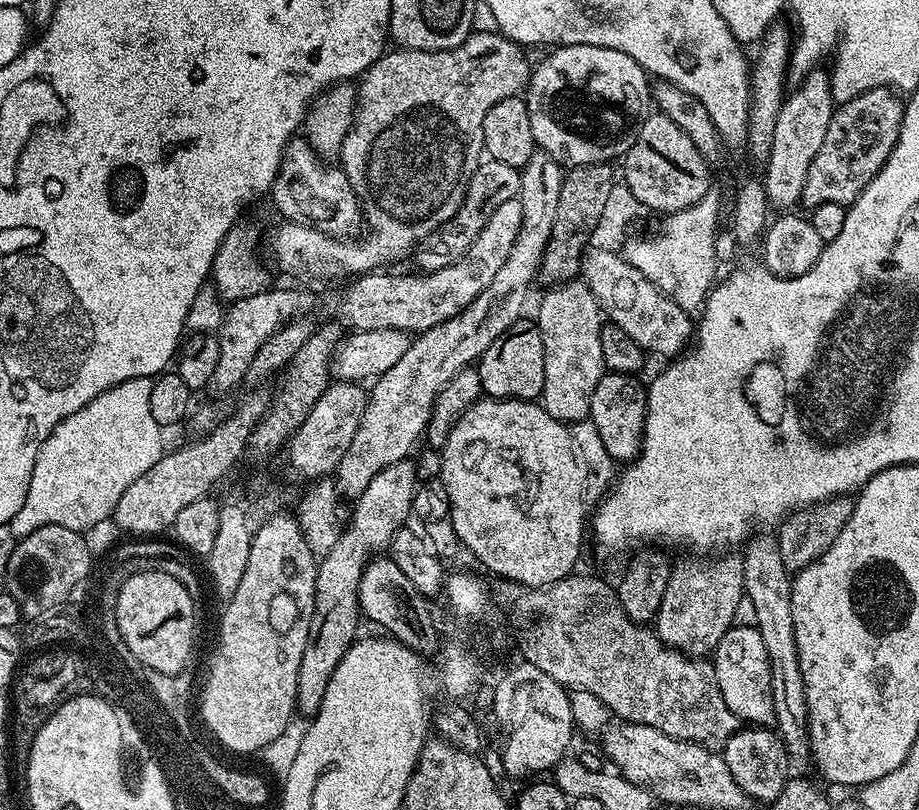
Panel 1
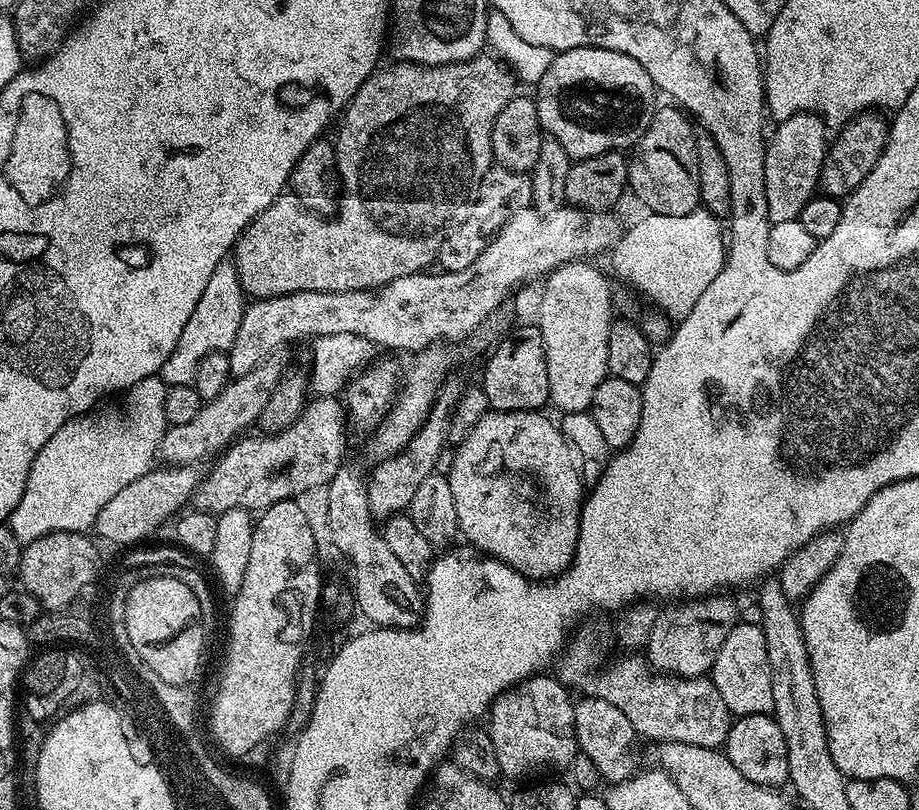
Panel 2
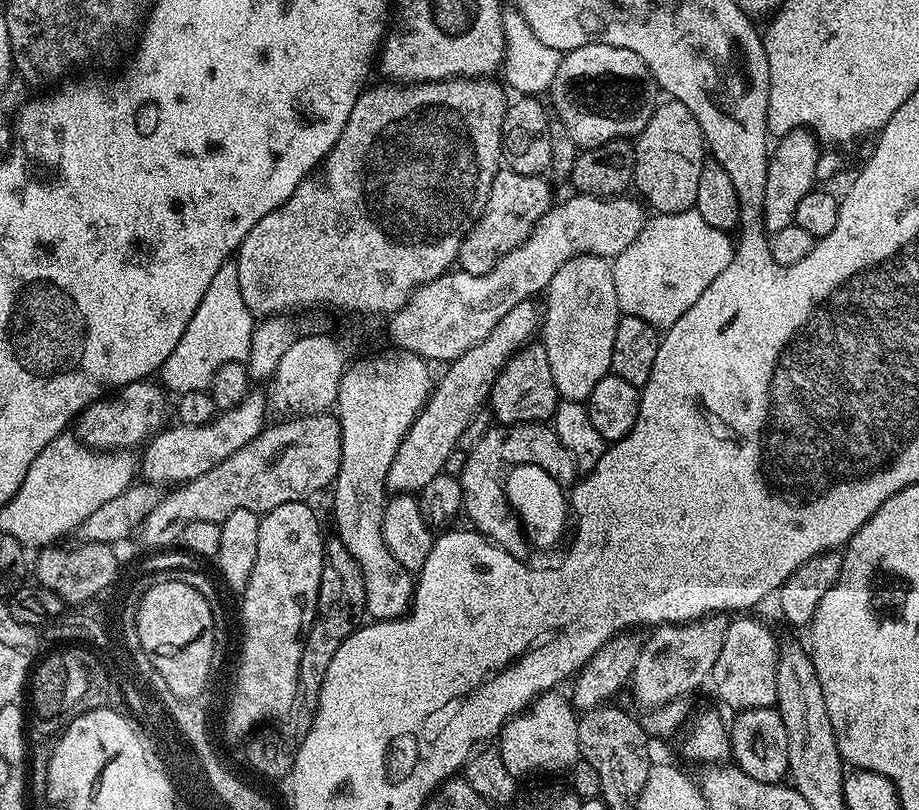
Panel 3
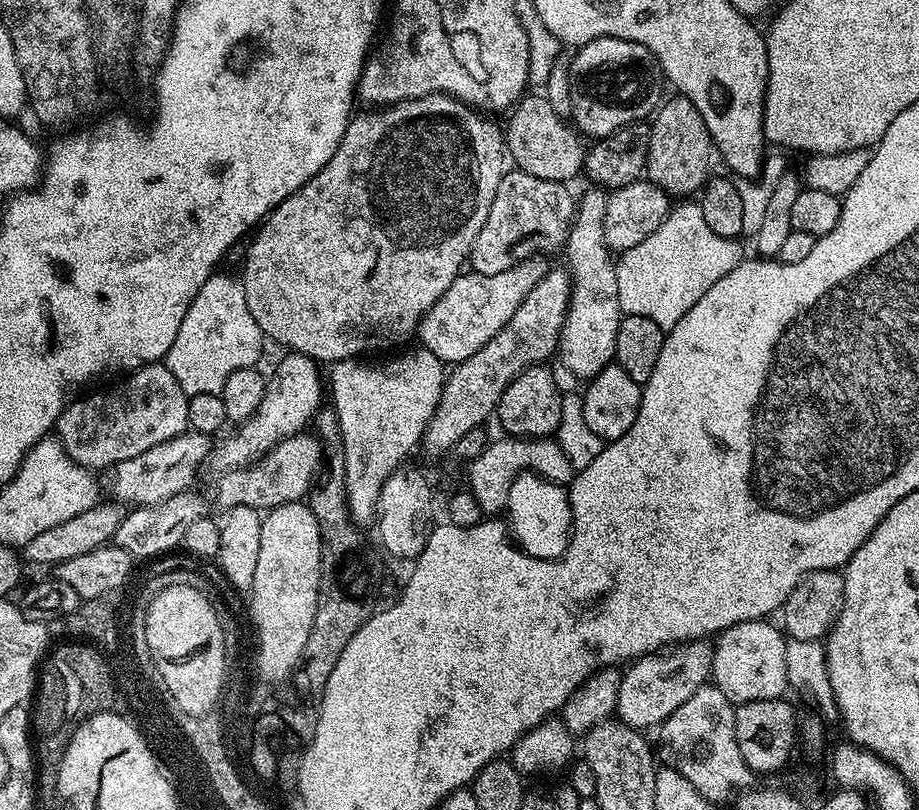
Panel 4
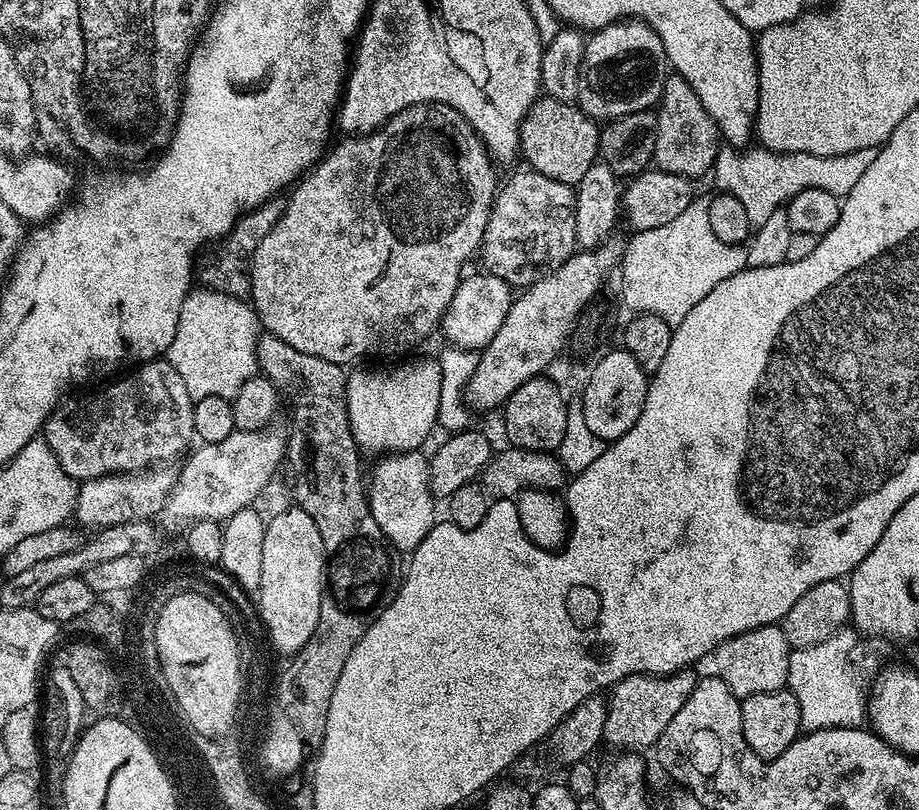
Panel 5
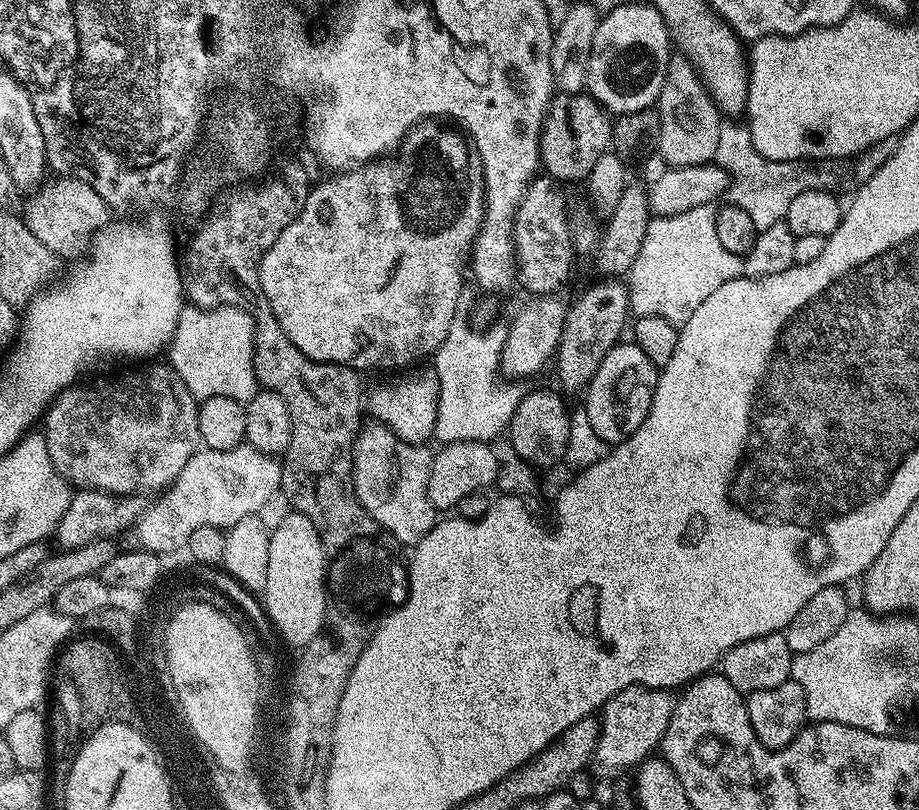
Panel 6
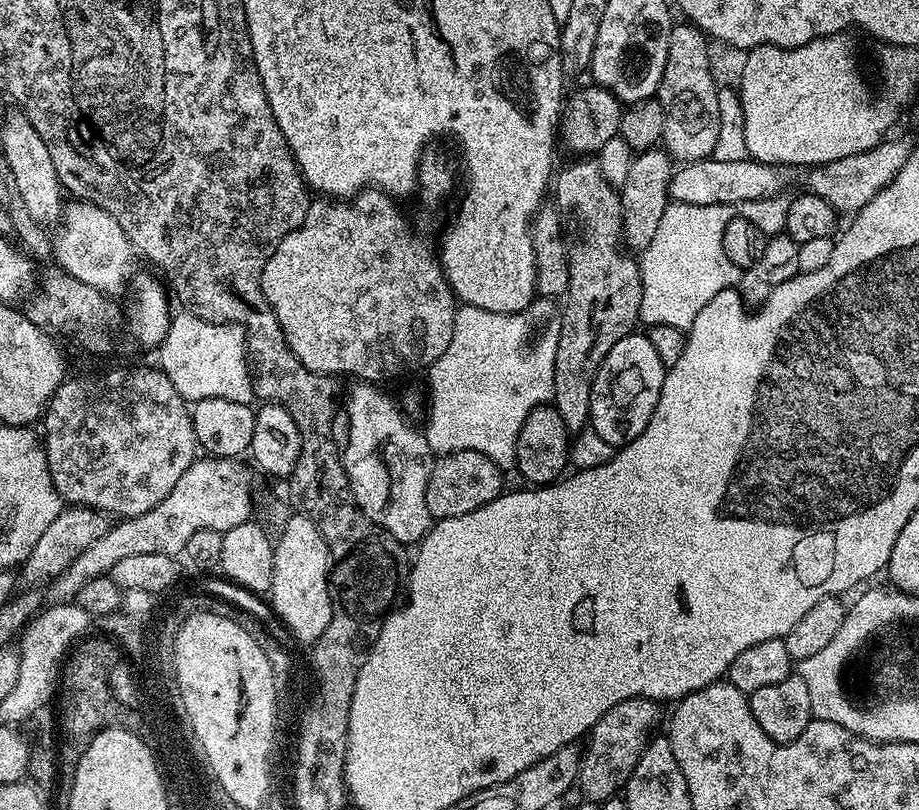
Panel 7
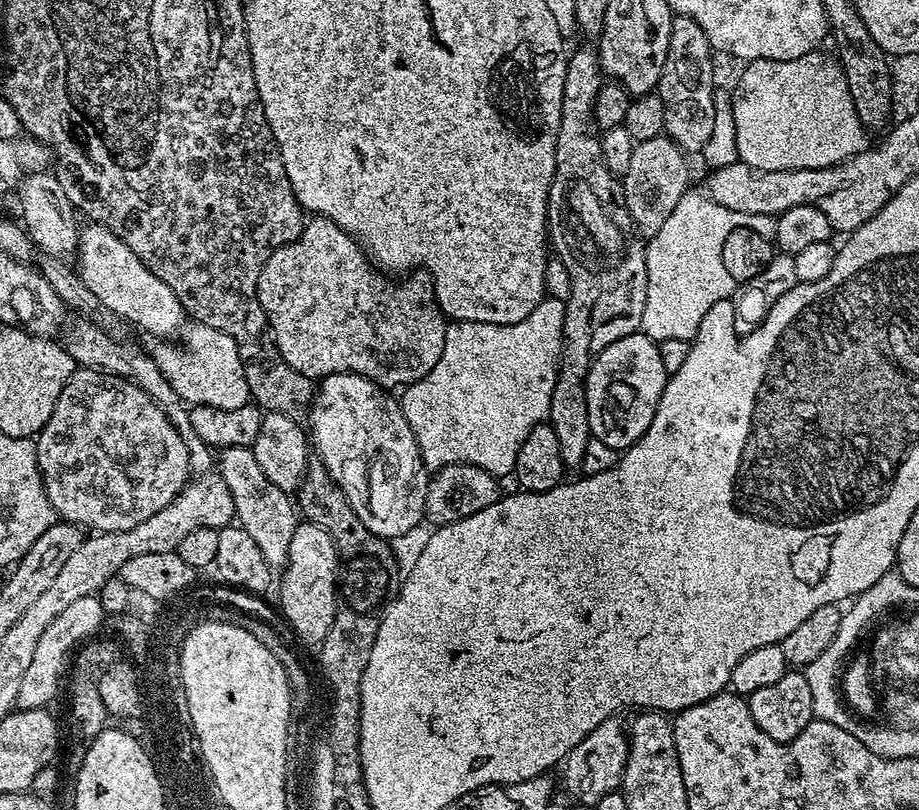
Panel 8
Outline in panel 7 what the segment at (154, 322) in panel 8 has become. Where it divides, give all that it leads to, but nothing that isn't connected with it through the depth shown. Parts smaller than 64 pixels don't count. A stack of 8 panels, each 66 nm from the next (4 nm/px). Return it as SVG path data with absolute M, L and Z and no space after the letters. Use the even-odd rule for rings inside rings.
M84 198L73 199L65 203L62 209L63 224L64 233L52 240L52 255L63 271L109 298L115 298L124 287L129 287L134 276L134 249L126 238L126 230L118 226L116 219L105 208Z

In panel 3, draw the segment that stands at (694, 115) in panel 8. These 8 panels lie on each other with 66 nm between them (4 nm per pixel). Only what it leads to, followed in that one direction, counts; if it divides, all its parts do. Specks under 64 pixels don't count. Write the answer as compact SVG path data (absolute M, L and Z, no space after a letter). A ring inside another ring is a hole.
M671 98L665 99L665 101L665 104L664 101L657 103L650 122L646 122L646 126L639 136L635 137L634 188L641 192L639 195L646 201L647 207L656 208L652 210L657 213L687 212L696 207L698 178L702 174L702 166L706 163L706 145L702 130L698 126L698 118L694 118L694 114L690 114L690 110L686 110L686 106L682 106L682 102Z

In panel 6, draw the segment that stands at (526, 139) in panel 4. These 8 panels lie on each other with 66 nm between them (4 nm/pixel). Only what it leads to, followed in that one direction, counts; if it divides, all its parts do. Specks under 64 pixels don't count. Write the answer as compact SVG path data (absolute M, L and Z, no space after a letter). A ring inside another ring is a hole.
M583 93L557 95L540 132L541 165L545 173L559 183L585 181L598 159L609 151L612 139L613 121L595 99Z

